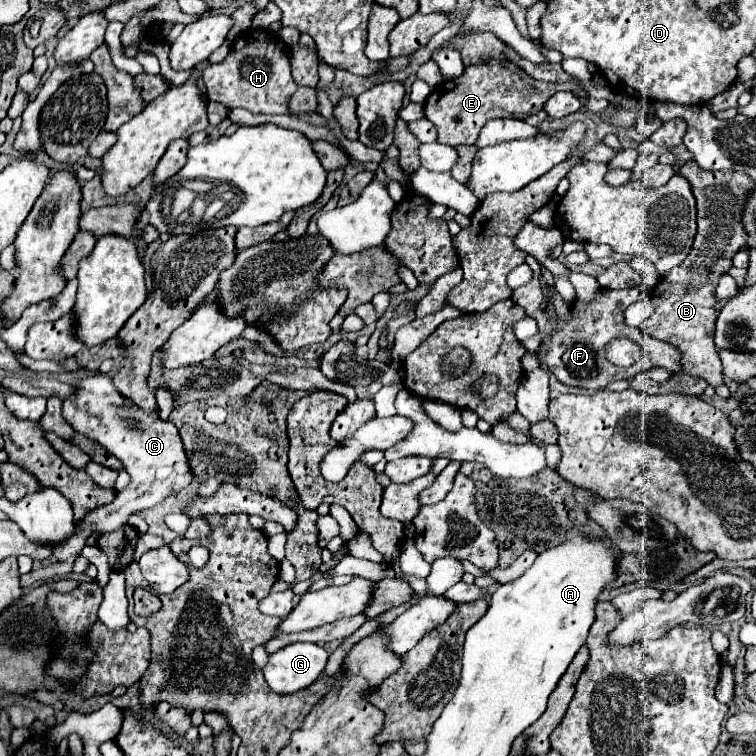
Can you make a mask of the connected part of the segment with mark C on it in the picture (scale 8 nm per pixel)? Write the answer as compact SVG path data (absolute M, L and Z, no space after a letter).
M87 378L81 384L77 384L77 394L63 400L63 418L75 428L75 432L95 440L97 444L107 448L107 452L117 456L123 462L125 470L131 474L131 484L125 490L121 490L111 504L99 506L99 508L91 510L91 514L87 514L87 518L83 518L83 522L75 522L75 532L79 532L83 528L91 528L97 534L115 532L125 526L129 516L133 516L135 512L153 508L155 504L163 502L173 492L179 492L181 488L189 486L195 478L189 458L187 458L187 452L183 448L179 430L175 430L175 424L171 420L161 420L161 416L157 412L147 412L141 406L133 406L133 402L129 398L123 398L119 392L115 392L111 378Z

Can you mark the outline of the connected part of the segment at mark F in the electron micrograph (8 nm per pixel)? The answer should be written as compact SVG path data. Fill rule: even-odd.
M527 256L527 264L531 266L535 278L513 290L513 302L517 302L519 306L523 306L527 310L527 314L537 321L539 332L525 340L523 346L525 346L526 353L534 353L537 357L540 357L541 348L547 339L550 339L551 348L549 348L549 354L547 354L547 364L551 368L551 372L557 376L559 382L567 384L567 386L579 386L579 388L591 388L591 390L601 390L605 388L609 382L613 380L631 380L635 374L639 372L647 372L655 366L663 366L667 368L671 374L677 374L681 372L681 364L679 364L679 352L675 350L675 346L667 344L667 342L661 342L661 340L655 340L651 336L645 336L641 332L641 328L631 328L625 324L625 318L623 318L623 312L629 308L629 304L637 302L637 300L645 300L649 298L647 290L641 288L641 286L635 286L635 288L627 288L627 290L603 290L599 294L599 298L595 300L595 304L583 312L583 314L577 314L575 310L571 310L572 318L569 321L563 321L559 318L557 313L552 310L548 305L543 304L543 298L541 298L541 288L539 288L539 264L535 262L533 256ZM617 336L627 336L627 338L633 338L635 342L641 344L643 348L643 358L629 366L629 368L621 368L621 366L615 366L611 364L607 358L605 358L605 344L607 340L611 338L617 338Z

